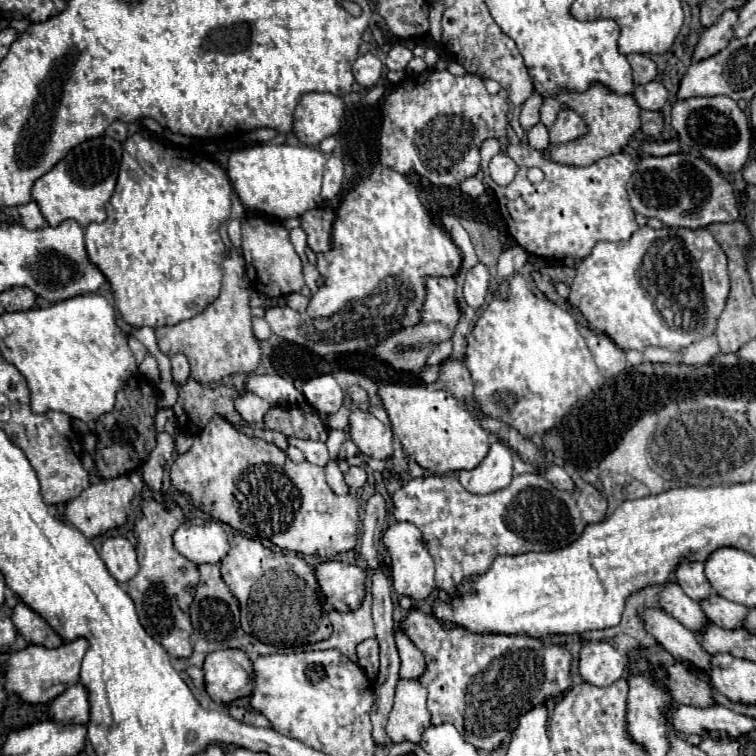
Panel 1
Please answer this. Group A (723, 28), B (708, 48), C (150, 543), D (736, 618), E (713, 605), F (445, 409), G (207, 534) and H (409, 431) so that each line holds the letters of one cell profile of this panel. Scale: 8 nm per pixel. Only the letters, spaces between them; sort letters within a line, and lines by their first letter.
A B
C
D E
F H
G

